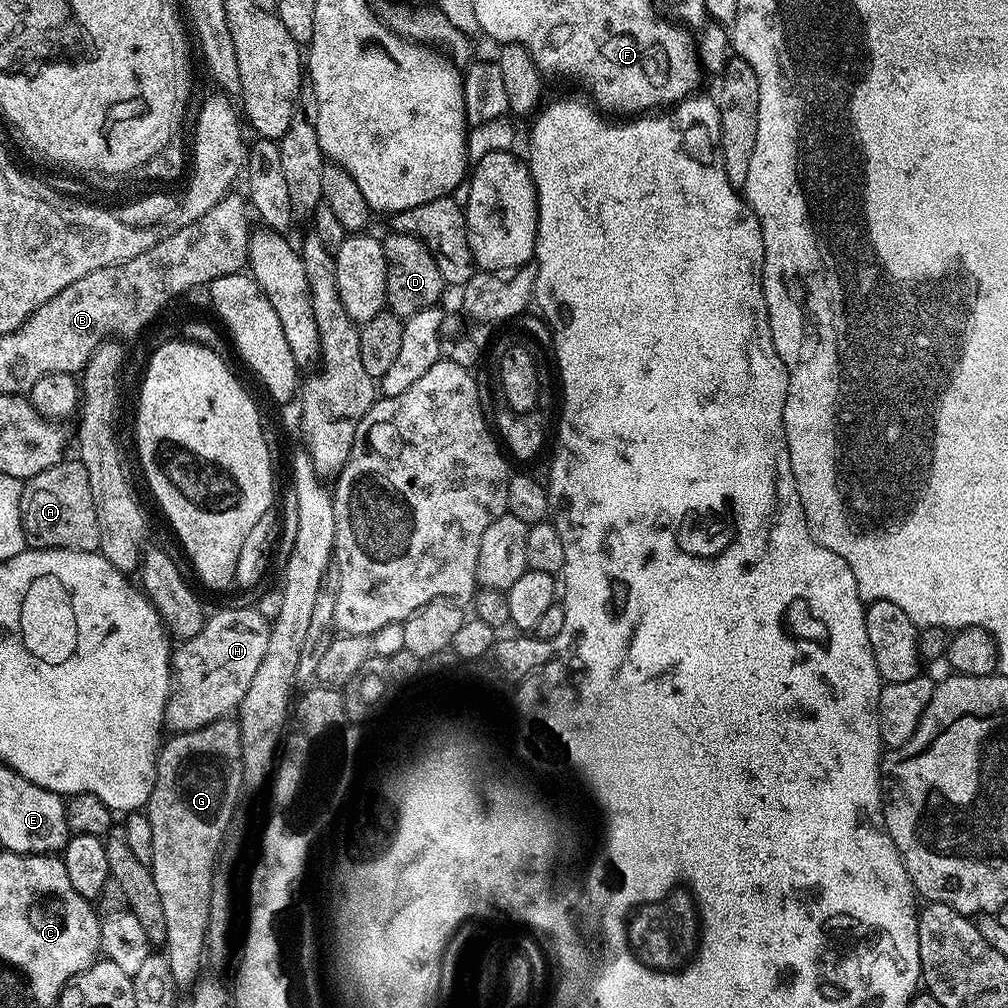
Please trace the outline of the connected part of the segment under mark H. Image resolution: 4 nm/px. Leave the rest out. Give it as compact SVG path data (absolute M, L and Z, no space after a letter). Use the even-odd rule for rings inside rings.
M255 607L224 608L205 619L202 630L189 640L183 641L172 654L172 691L168 694L168 705L164 710L165 725L173 733L198 730L215 720L223 720L239 709L242 698L246 698L246 690L250 690L250 682L258 671L258 666L266 654L266 642L270 621L262 618Z

